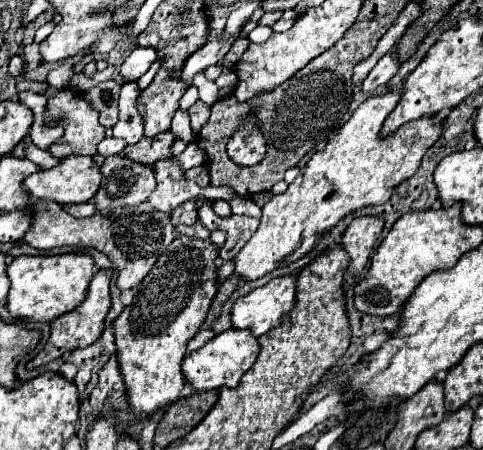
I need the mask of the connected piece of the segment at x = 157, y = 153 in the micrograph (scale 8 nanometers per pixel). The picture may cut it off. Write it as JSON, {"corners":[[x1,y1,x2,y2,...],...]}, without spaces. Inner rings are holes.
{"corners":[[171,132,159,134,155,138,141,138,135,146,127,146,121,156,129,158,139,164,155,164,161,158,167,158,171,154,171,144,175,142,175,136]]}

